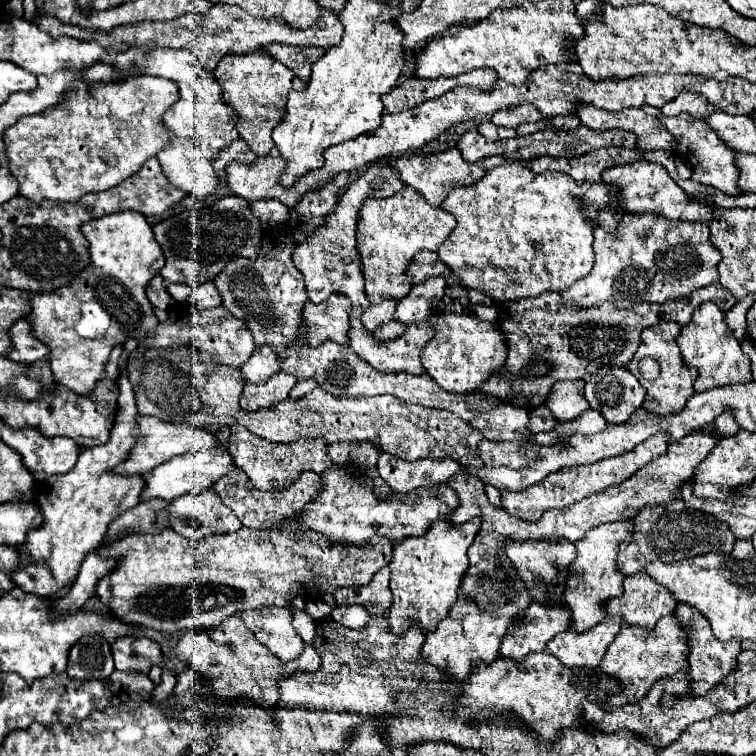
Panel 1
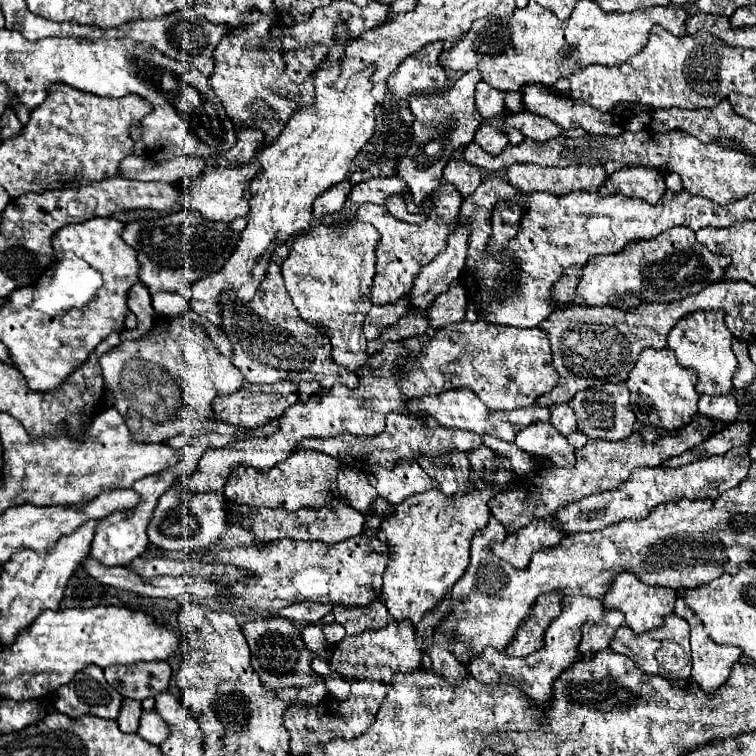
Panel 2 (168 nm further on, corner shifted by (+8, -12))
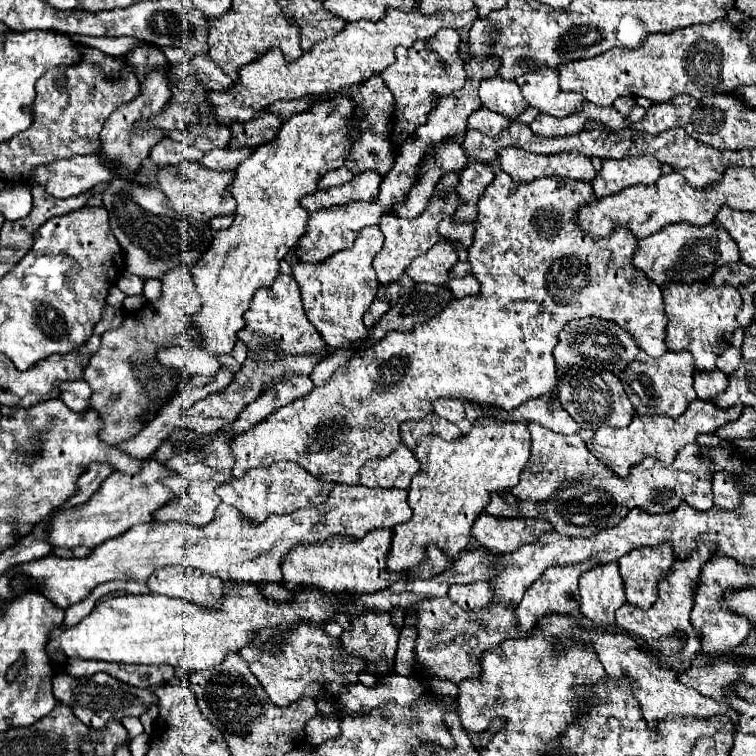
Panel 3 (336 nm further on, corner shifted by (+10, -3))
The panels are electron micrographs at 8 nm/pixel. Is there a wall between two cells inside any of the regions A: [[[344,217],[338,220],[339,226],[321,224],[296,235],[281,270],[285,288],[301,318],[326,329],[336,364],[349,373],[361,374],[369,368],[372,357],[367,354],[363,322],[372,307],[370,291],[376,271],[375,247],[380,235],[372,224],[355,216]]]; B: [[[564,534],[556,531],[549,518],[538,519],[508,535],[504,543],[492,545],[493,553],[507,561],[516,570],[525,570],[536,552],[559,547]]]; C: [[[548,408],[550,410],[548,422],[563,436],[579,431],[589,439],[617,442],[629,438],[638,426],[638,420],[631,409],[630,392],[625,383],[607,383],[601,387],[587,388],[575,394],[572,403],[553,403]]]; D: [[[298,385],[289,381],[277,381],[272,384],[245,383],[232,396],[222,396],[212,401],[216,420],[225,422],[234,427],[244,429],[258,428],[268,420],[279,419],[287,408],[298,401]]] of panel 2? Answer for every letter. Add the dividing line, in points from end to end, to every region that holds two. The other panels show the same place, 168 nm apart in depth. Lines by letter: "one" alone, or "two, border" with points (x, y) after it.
A: one
B: one
C: two, border (572, 403), (575, 417), (578, 430)
D: one

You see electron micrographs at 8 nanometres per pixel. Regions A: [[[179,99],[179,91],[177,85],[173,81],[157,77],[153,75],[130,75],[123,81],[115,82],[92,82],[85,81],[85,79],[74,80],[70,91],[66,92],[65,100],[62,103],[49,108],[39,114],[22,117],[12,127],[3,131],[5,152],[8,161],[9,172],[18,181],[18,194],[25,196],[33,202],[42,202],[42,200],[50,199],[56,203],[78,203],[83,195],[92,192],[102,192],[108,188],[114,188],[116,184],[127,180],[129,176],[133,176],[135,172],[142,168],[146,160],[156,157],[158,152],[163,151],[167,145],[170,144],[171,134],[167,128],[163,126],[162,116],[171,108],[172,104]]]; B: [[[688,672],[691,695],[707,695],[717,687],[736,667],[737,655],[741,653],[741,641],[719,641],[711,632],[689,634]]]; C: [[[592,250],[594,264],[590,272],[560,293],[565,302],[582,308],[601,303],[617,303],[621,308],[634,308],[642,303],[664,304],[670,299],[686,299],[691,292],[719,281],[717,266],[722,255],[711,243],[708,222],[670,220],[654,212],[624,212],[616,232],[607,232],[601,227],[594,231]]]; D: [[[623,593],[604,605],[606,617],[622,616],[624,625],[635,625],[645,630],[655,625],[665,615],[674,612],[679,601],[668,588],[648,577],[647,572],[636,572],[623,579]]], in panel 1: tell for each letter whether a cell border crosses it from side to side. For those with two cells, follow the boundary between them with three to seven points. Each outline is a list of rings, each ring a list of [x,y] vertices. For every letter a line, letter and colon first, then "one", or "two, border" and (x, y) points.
A: one
B: one
C: one
D: one

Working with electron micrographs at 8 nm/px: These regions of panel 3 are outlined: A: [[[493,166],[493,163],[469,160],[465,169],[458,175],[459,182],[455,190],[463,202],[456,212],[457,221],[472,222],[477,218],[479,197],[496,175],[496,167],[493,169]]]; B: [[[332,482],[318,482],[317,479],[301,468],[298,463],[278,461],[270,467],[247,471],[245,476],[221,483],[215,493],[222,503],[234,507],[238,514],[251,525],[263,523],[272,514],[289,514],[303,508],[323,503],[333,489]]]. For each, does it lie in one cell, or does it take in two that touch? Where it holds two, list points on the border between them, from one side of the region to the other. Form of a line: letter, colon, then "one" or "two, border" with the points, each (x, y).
A: one
B: one

